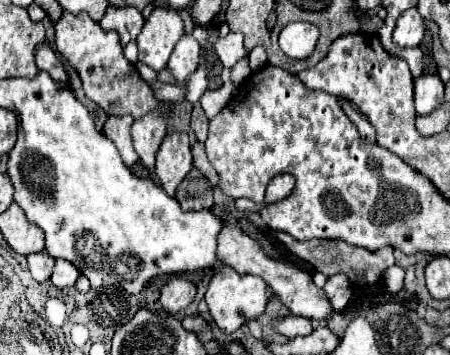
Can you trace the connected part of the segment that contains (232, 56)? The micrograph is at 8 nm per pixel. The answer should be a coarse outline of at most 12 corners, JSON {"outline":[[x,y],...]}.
{"outline":[[229,32],[213,50],[225,68],[247,56],[243,36]]}

